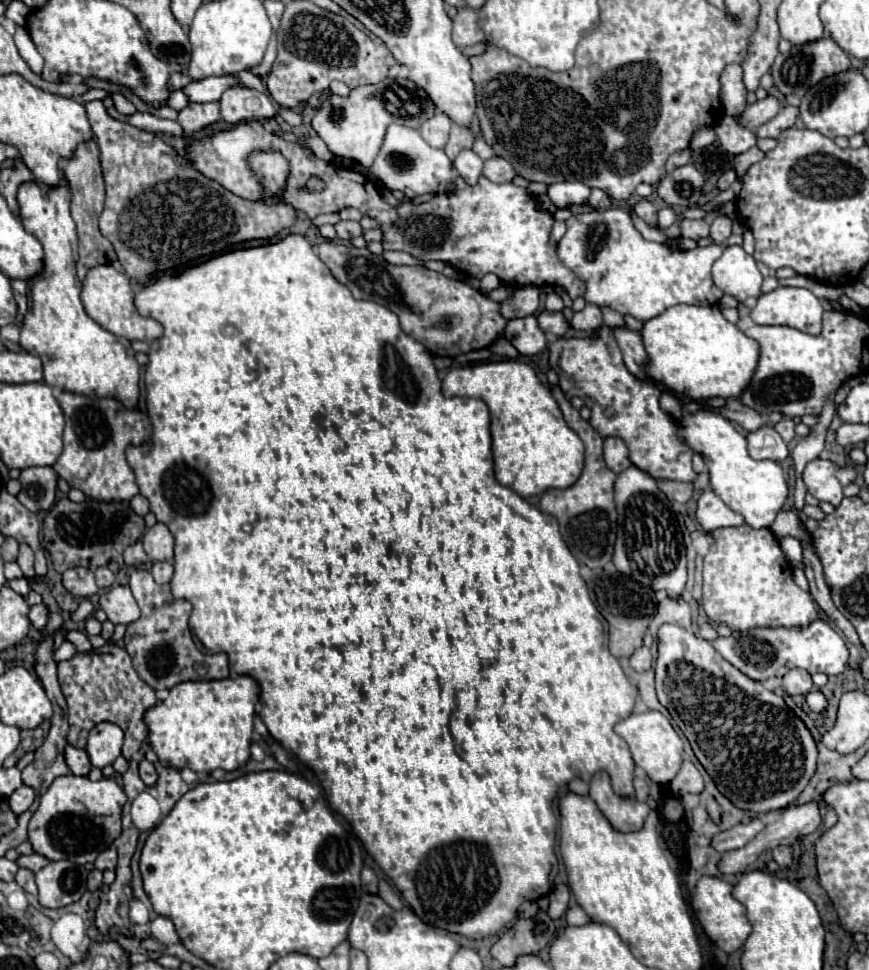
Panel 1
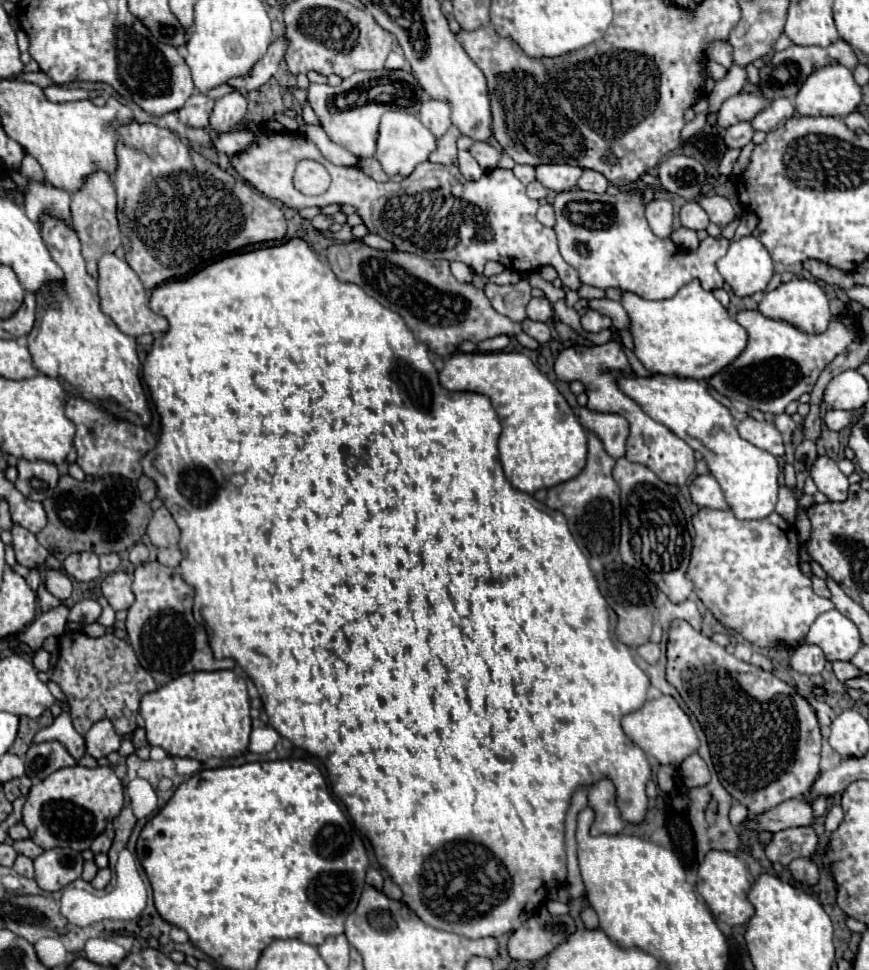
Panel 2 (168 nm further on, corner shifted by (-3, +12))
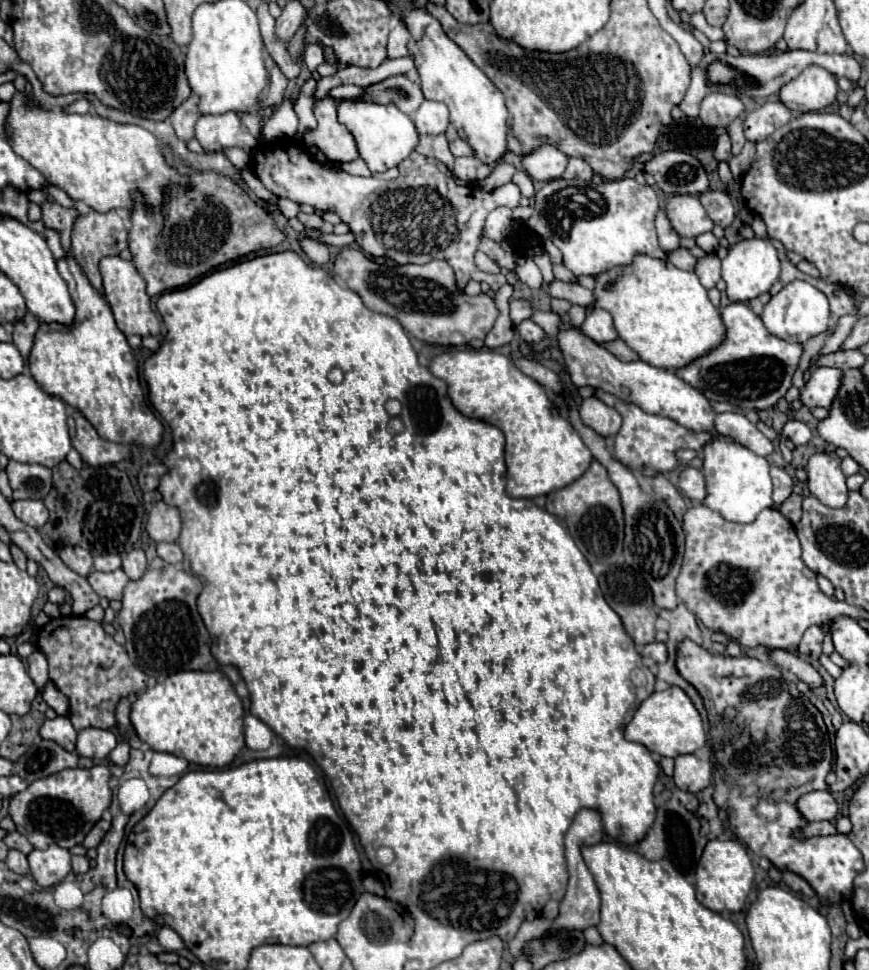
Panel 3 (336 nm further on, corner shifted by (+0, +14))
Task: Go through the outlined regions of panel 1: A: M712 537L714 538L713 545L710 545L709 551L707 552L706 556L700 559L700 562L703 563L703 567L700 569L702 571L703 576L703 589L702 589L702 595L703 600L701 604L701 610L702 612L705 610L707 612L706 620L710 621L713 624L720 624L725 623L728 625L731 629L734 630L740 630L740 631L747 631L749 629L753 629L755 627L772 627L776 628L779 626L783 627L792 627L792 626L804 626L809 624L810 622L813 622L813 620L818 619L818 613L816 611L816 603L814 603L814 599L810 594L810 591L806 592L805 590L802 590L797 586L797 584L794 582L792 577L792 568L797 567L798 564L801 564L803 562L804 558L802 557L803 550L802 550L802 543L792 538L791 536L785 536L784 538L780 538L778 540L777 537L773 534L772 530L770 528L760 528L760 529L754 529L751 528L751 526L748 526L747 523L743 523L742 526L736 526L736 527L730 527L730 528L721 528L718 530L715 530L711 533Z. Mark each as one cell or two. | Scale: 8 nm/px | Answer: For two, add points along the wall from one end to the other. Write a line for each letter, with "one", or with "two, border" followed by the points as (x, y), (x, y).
A: two, border (779, 540), (780, 548), (792, 567)

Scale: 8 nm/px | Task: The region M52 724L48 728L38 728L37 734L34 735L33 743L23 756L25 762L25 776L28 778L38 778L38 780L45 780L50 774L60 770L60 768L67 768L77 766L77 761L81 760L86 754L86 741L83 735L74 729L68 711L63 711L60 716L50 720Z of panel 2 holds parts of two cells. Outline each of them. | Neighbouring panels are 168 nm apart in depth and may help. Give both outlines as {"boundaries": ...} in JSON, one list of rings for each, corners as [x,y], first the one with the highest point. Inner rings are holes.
{"boundaries":[[[[63,711],[60,716],[50,720],[52,724],[48,728],[38,728],[37,734],[34,735],[33,743],[41,743],[45,741],[58,741],[62,746],[66,747],[68,753],[75,758],[76,761],[81,760],[86,754],[86,741],[83,735],[74,729],[68,711]]],[[[58,741],[32,743],[23,760],[25,776],[41,781],[60,768],[77,766],[75,758]]]]}

